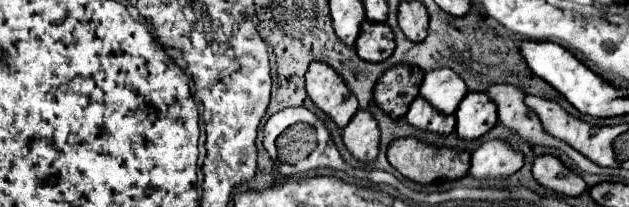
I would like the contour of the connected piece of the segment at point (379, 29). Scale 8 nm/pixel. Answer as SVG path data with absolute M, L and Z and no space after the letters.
M364 20L362 26L360 26L360 36L356 40L356 50L358 50L358 56L362 60L368 60L368 62L382 62L388 56L392 56L392 52L394 52L394 34L392 34L390 26L386 26L386 24L368 24L368 20Z

